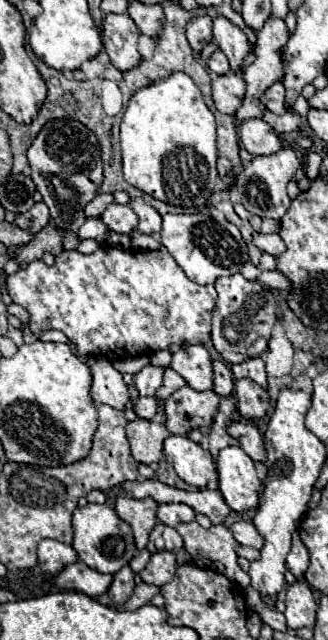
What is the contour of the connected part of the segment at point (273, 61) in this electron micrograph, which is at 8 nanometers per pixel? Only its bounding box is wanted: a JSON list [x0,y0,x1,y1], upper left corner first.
[235,17,289,127]

